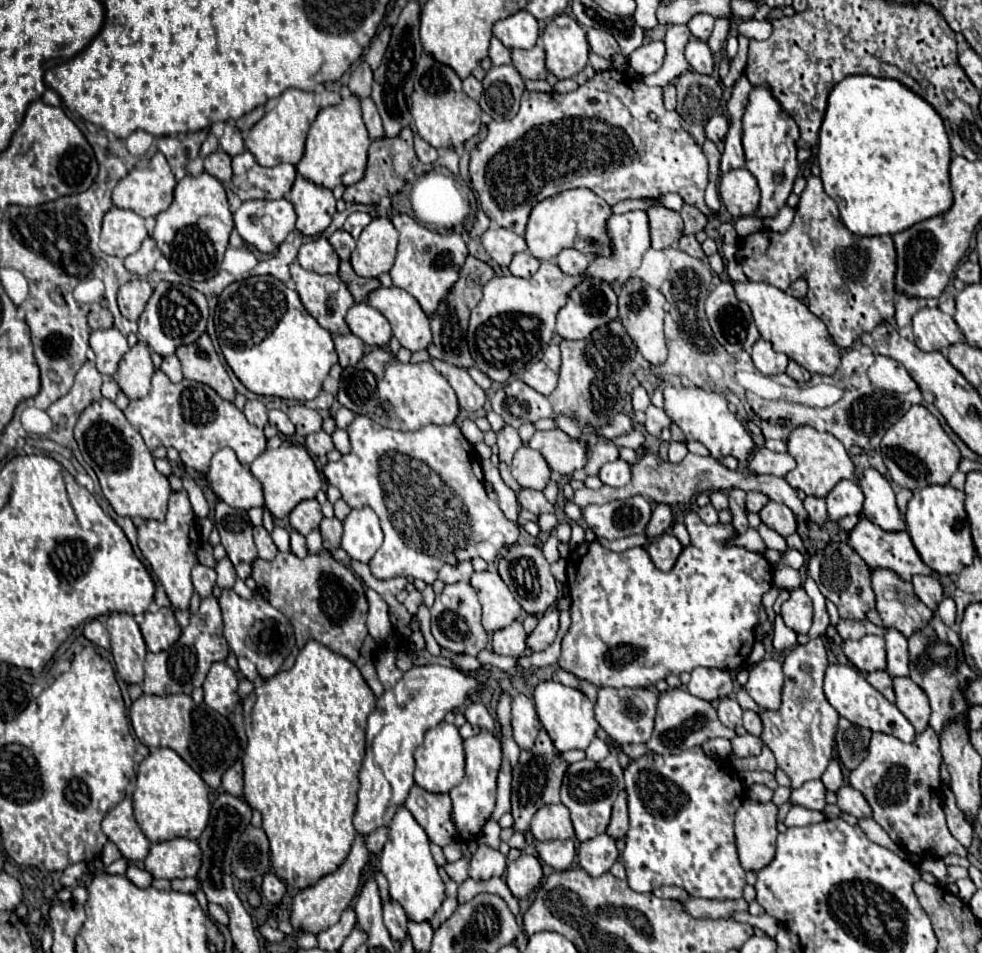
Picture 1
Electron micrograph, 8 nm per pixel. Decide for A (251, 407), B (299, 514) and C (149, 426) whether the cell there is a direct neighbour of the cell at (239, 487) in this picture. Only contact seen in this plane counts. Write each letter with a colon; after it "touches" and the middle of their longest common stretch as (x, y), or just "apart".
A: apart
B: apart
C: touches (235, 454)

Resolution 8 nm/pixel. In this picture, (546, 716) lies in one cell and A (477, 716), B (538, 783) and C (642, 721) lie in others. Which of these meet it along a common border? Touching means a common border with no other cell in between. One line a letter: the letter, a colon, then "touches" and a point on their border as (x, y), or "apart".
A: apart
B: touches (551, 739)
C: touches (594, 716)

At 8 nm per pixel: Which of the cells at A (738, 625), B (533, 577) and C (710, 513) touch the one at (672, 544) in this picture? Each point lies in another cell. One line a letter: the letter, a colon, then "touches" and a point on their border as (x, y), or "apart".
A: touches (656, 566)
B: apart
C: apart

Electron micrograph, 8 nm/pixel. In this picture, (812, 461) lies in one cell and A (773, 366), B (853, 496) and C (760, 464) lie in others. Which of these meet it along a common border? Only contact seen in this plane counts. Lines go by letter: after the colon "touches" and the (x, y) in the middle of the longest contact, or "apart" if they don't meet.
A: apart
B: touches (837, 483)
C: touches (793, 460)

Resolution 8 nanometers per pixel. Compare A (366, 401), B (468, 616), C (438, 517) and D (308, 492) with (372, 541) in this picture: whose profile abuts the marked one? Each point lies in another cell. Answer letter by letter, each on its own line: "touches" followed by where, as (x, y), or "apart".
A: apart
B: apart
C: touches (380, 527)
D: apart

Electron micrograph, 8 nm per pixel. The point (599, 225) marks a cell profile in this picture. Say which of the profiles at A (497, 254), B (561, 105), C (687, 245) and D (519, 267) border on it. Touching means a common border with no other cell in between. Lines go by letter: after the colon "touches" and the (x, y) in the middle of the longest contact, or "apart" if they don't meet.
A: touches (526, 243)
B: touches (560, 192)
C: apart
D: touches (533, 256)

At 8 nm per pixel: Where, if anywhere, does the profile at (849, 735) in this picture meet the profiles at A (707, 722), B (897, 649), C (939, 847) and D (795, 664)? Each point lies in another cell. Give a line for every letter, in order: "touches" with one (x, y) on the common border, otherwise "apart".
A: apart
B: apart
C: touches (865, 755)
D: touches (836, 732)

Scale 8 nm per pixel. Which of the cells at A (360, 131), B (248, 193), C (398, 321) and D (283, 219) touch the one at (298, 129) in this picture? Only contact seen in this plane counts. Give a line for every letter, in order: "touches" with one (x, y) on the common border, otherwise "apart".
A: touches (311, 124)
B: touches (267, 166)
C: apart
D: apart

